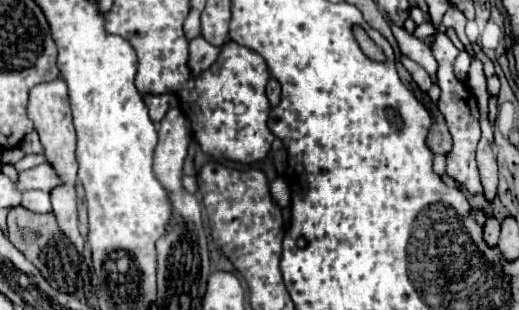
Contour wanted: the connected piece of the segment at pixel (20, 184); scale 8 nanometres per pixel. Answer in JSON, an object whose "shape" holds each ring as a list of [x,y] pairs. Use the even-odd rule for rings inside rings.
{"shape":[[[48,162],[40,164],[40,166],[34,166],[30,170],[24,170],[24,172],[18,172],[18,180],[16,180],[16,188],[20,192],[26,192],[26,190],[44,190],[44,192],[50,192],[52,186],[58,186],[60,180],[56,178],[52,166],[48,166]]]}

